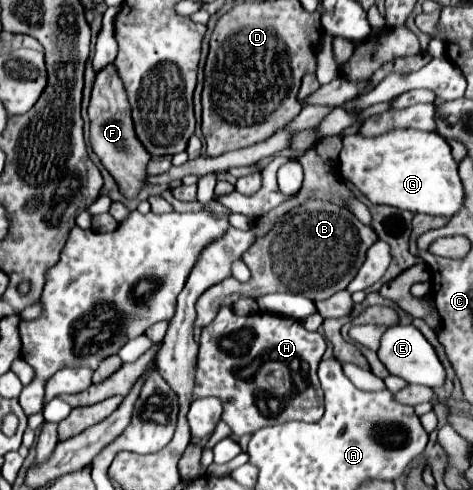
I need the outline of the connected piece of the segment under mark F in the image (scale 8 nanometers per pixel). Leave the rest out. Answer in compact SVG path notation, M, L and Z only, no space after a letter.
M113 63L105 65L95 77L91 103L89 103L89 121L91 121L89 141L95 155L101 159L105 169L117 181L123 197L135 199L147 183L147 163L151 161L151 155L149 151L145 151L143 143L137 139L131 111L129 111L129 99L125 95L125 85L121 83L121 77L117 75L117 69L113 67Z

